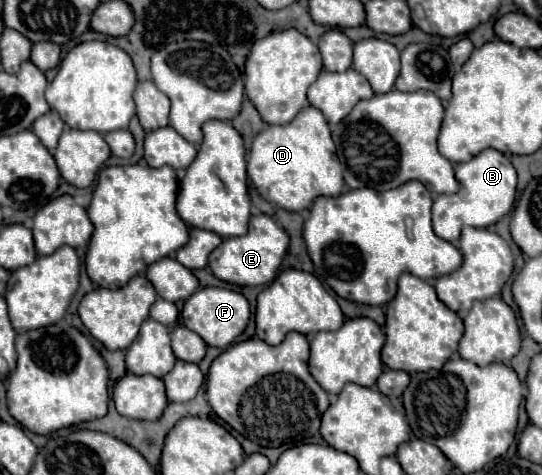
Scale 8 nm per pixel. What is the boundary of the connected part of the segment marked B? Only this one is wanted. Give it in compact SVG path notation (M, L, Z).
M485 149L471 161L457 163L455 179L461 183L461 189L455 195L439 195L433 201L433 231L437 237L457 243L463 225L489 227L511 211L516 198L517 173L503 153Z

